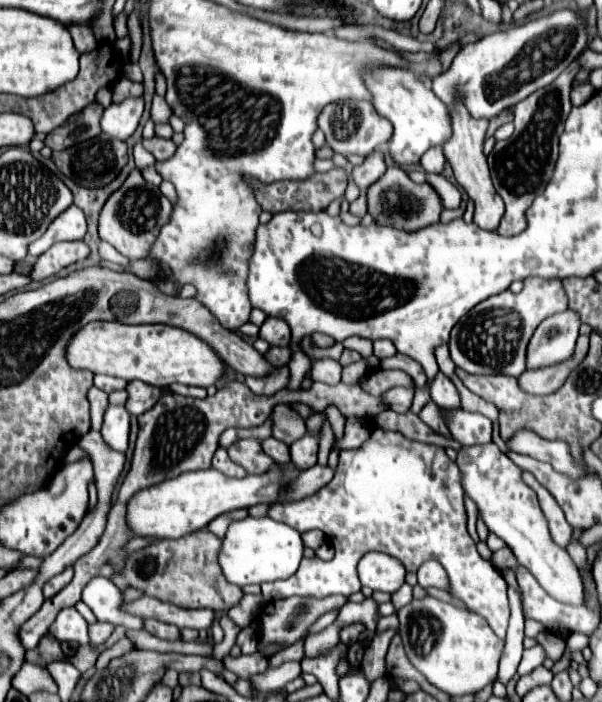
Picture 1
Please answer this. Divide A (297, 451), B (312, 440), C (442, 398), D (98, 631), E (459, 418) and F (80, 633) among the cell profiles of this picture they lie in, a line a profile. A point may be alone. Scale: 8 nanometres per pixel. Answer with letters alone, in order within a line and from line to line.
A B
C
D
E
F

